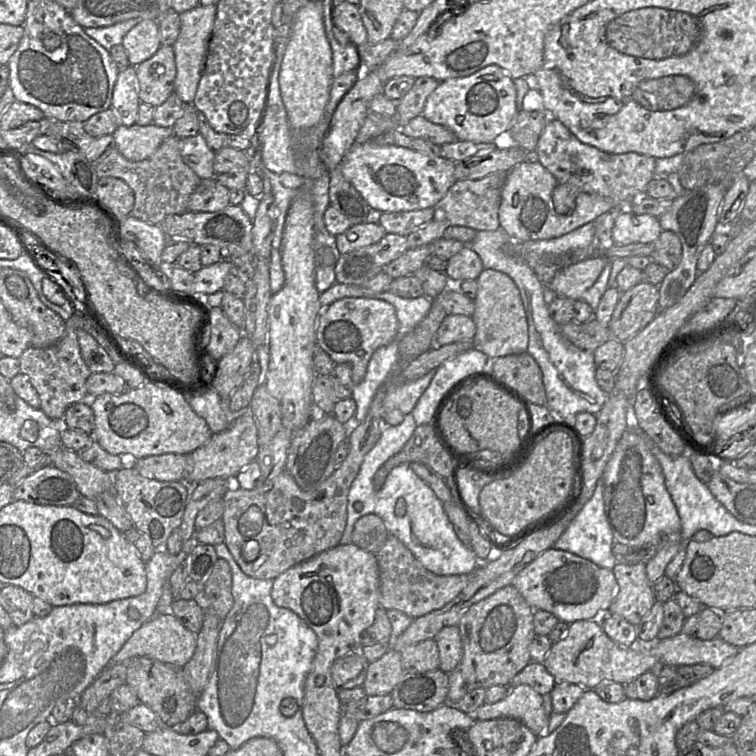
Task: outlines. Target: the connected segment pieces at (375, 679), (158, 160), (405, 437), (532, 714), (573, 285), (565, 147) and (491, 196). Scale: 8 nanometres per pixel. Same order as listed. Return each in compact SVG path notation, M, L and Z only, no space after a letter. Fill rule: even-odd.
M391 647L380 659L368 662L362 687L367 696L390 695L399 683L403 672L401 651Z
M170 136L151 157L143 161L129 161L116 149L105 158L99 158L91 164L99 179L118 178L132 189L135 202L130 216L149 224L160 225L169 215L189 212L189 199L202 181L184 163L179 151L179 141L179 137Z
M407 414L404 420L396 426L384 426L380 438L375 446L366 454L359 472L351 484L347 496L347 522L340 545L354 544L359 548L376 554L385 544L389 535L399 539L415 556L415 558L430 572L438 576L446 575L471 575L480 565L471 547L466 547L457 537L453 525L449 521L443 503L434 491L419 478L411 468L411 463L402 463L388 473L380 489L374 486L374 475L384 463L396 455L414 433L417 425L412 414Z
M529 685L509 686L509 692L506 697L493 704L483 704L473 714L477 720L491 720L497 718L514 718L522 722L526 727L540 736L546 733L549 718L543 706L543 696L536 692Z
M591 257L561 267L548 288L555 296L566 297L572 301L582 299L583 293L594 285L608 262L606 257Z
M550 117L539 137L533 155L557 180L558 185L552 192L552 200L556 213L563 216L569 216L574 212L576 198L580 193L598 194L610 198L615 203L615 209L626 209L634 199L646 194L649 182L655 178L656 158L635 152L610 154L601 151L579 141L561 121Z
M498 171L478 180L458 180L438 204L438 217L450 226L469 227L476 231L494 231L500 228L499 209L502 188L508 172Z

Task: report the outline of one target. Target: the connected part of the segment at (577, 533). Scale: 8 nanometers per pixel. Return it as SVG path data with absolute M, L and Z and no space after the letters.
M601 475L596 483L592 497L571 521L553 548L568 551L600 567L613 570L617 564L617 560L612 552L614 542L614 537L604 512L603 481Z

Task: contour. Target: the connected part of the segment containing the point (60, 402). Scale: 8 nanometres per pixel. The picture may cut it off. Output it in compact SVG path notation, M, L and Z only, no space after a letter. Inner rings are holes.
M67 325L63 338L53 346L27 348L19 358L24 374L40 397L40 409L52 420L61 421L71 405L87 399L86 381L92 373L81 356L77 329Z

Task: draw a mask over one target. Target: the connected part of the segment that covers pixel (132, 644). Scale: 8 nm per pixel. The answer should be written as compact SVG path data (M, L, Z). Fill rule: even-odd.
M171 613L154 616L133 633L111 664L127 663L137 657L147 657L183 668L192 658L196 648L196 635L188 631Z

